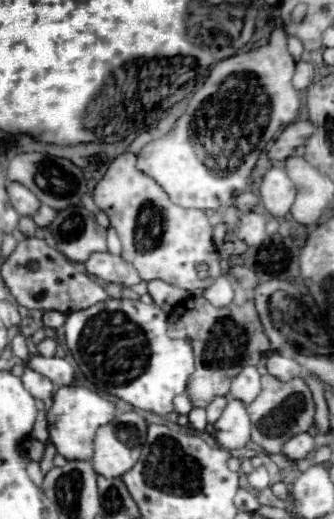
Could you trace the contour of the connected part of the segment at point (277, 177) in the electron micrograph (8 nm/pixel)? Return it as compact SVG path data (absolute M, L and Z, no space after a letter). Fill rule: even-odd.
M272 167L260 185L260 199L272 217L286 217L296 199L296 187L284 169Z

